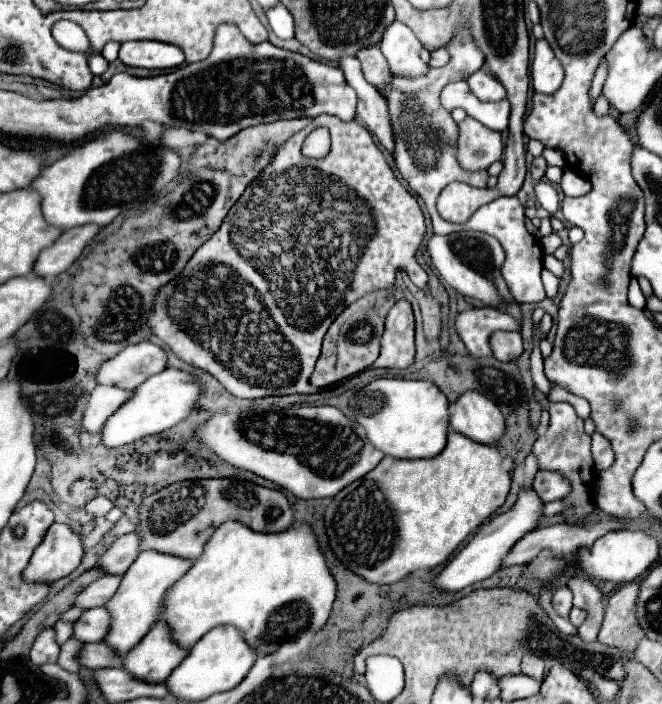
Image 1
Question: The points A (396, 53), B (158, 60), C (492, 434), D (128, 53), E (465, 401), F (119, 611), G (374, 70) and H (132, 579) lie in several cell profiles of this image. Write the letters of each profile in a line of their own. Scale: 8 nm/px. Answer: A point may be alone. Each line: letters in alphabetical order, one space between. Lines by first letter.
A
B D
C E
F H
G

